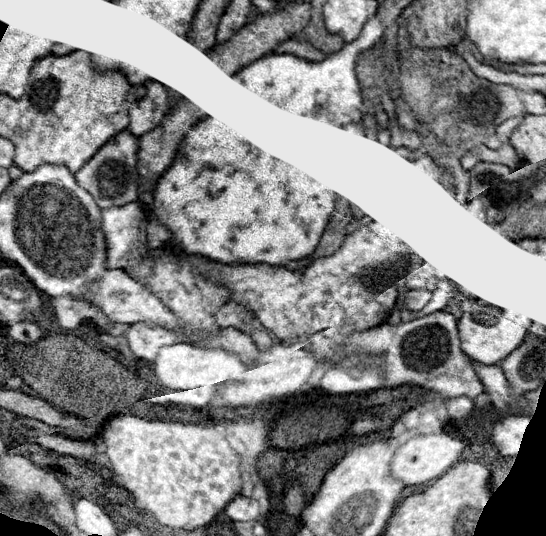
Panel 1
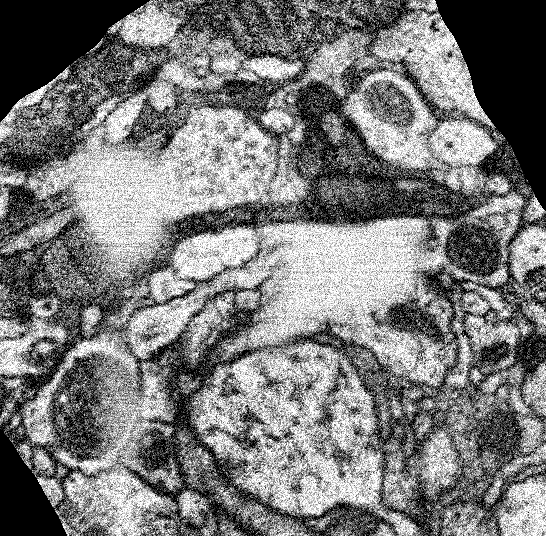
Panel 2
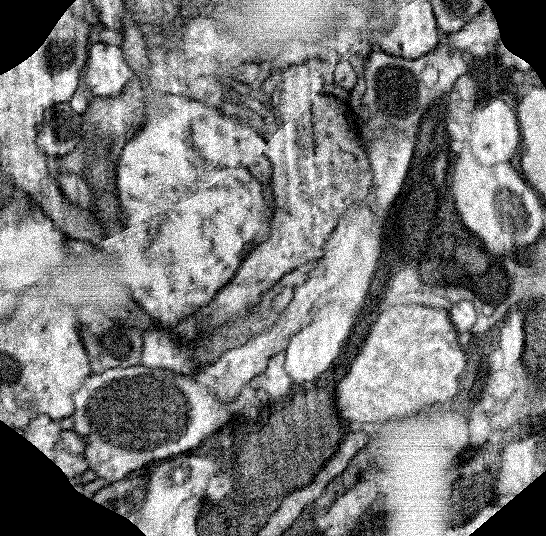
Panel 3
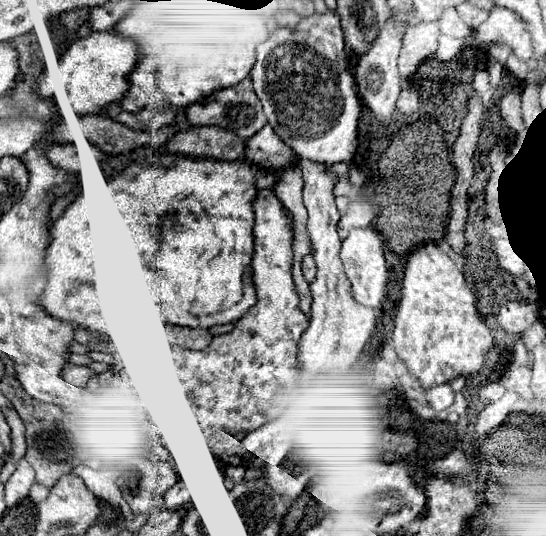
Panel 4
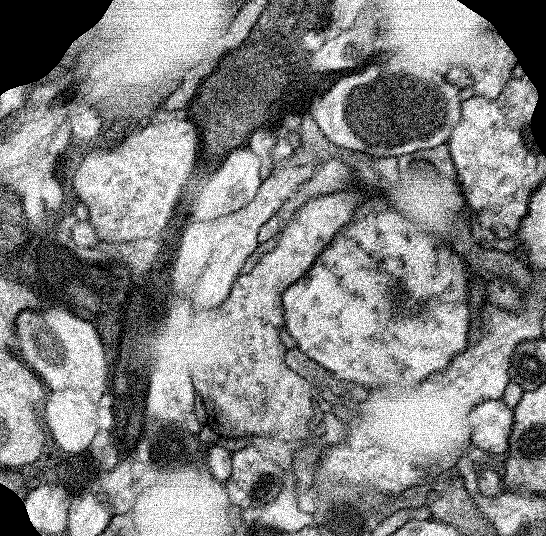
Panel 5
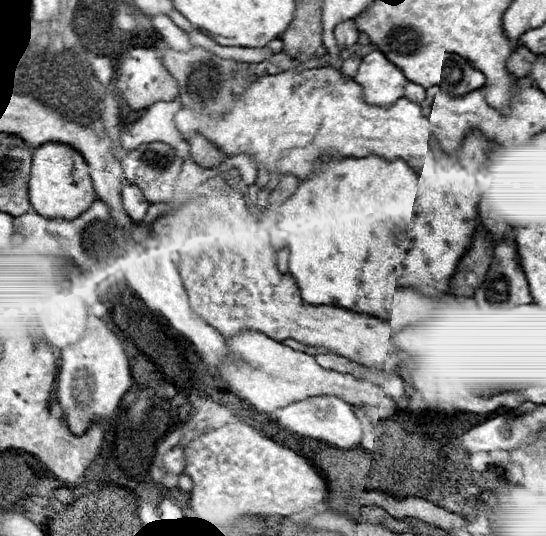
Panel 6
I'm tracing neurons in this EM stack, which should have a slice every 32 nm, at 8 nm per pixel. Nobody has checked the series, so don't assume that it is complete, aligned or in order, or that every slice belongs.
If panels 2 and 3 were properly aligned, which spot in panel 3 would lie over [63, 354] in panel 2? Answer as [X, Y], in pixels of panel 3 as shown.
[178, 455]

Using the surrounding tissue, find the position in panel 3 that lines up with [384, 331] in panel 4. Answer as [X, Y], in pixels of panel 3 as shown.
[375, 309]

